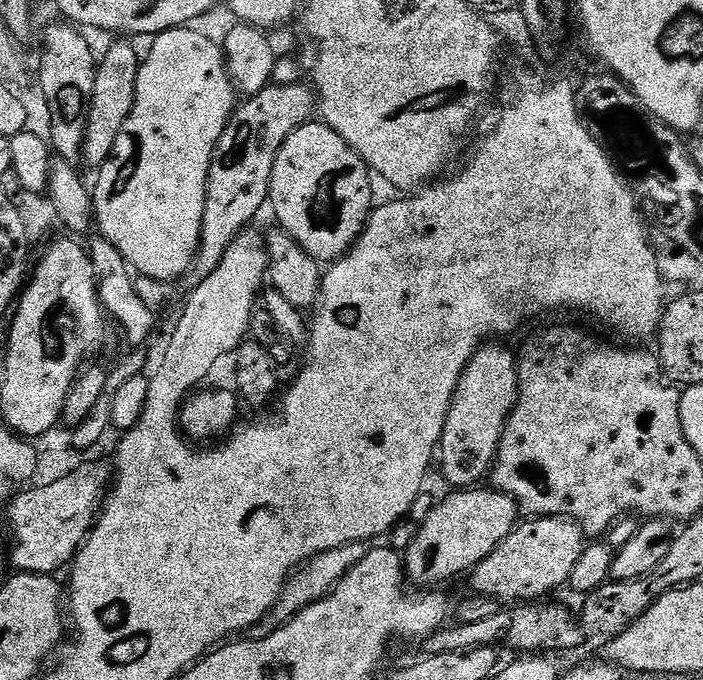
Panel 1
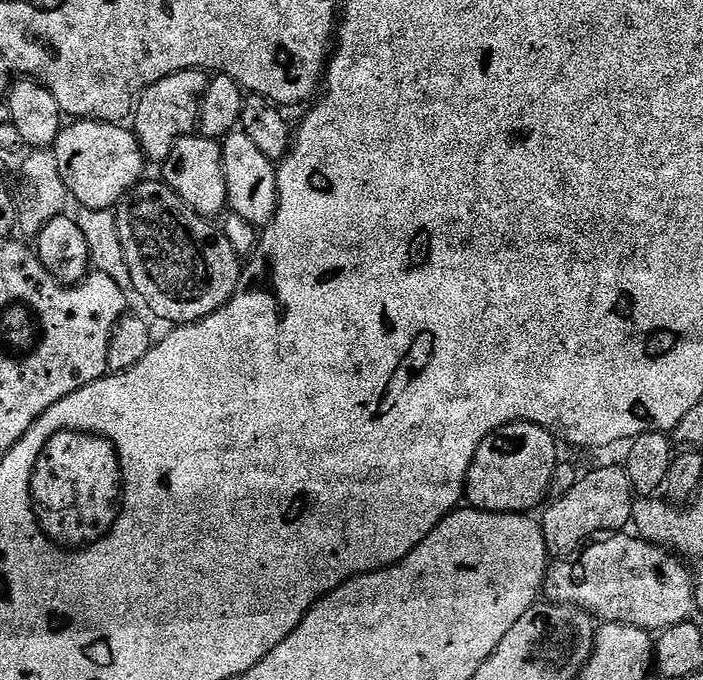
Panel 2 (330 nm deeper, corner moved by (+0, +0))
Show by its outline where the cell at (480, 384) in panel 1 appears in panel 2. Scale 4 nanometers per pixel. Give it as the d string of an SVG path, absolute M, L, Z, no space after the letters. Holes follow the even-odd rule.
M525 420L492 432L482 446L478 446L478 454L474 454L474 462L468 471L467 503L479 512L528 514L533 511L531 508L539 509L550 496L558 463L556 447L558 441L552 433Z

